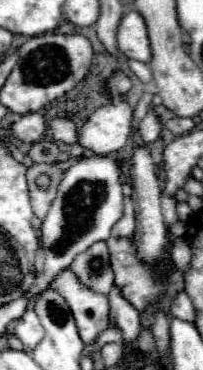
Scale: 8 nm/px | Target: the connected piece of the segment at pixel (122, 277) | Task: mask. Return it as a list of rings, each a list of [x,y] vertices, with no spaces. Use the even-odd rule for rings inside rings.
[[[124,199],[124,215],[122,219],[116,223],[116,227],[112,227],[112,235],[106,241],[108,249],[110,249],[110,263],[114,269],[114,283],[120,287],[122,295],[138,309],[144,311],[148,307],[148,303],[152,303],[152,299],[156,299],[156,295],[162,295],[166,289],[166,281],[160,283],[160,279],[156,279],[156,275],[152,275],[152,271],[148,271],[148,267],[144,267],[138,259],[136,259],[136,247],[132,243],[132,235],[134,235],[134,203],[130,199]]]

